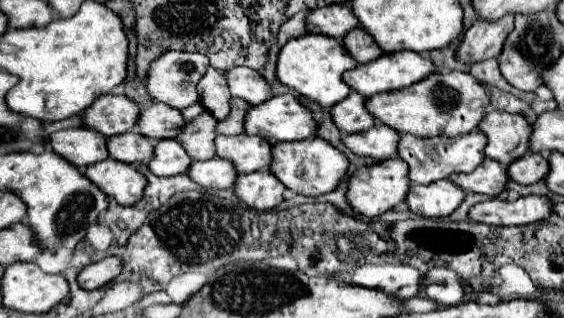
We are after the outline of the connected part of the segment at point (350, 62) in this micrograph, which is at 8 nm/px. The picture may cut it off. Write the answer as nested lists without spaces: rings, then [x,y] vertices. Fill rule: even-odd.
[[[303,34],[291,38],[277,56],[277,70],[275,76],[281,84],[293,88],[301,96],[317,102],[321,108],[331,108],[333,104],[341,102],[349,94],[349,86],[343,82],[343,72],[355,68],[357,62],[341,48],[341,42],[321,36],[321,34]]]

